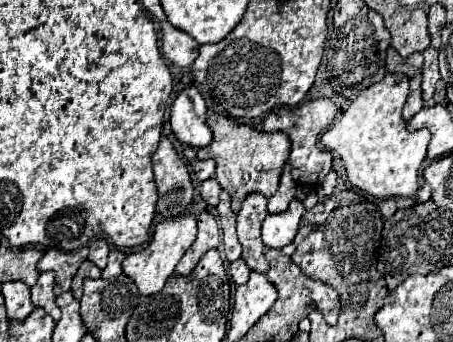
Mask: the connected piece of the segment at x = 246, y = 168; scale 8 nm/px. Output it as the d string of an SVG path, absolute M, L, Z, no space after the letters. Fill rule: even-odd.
M212 114L208 118L208 126L214 132L214 140L210 146L198 150L198 158L216 160L216 180L232 196L232 210L238 212L242 200L252 192L260 192L270 198L278 190L282 168L288 160L288 136L282 132L260 132L254 126L238 124L236 120L222 114Z

